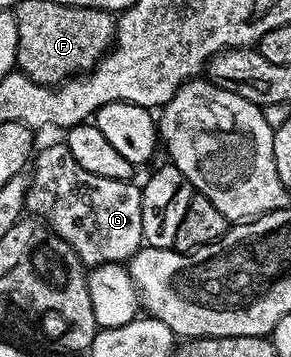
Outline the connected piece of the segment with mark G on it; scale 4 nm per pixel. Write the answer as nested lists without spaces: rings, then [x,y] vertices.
[[[63,143],[49,145],[40,153],[41,150],[31,165],[26,210],[51,226],[77,252],[82,265],[120,265],[143,248],[140,184],[91,175],[91,171],[79,167],[75,155]]]

